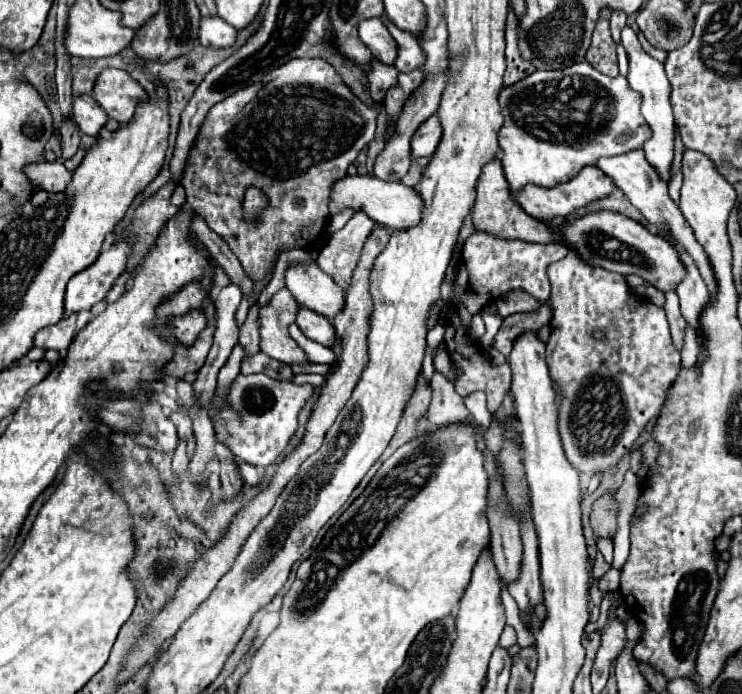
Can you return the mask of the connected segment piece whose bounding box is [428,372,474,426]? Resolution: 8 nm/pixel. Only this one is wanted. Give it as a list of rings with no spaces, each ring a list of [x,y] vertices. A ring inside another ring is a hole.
[[[434,372],[430,384],[432,384],[432,402],[428,408],[428,418],[434,426],[446,426],[450,422],[462,420],[474,422],[464,406],[464,398],[456,394],[452,382],[446,382],[442,374]]]

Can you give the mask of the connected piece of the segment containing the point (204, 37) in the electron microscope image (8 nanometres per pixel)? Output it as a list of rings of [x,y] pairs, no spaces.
[[[202,18],[200,22],[200,44],[212,50],[226,50],[232,48],[236,42],[236,30],[228,22],[222,22],[222,18]]]

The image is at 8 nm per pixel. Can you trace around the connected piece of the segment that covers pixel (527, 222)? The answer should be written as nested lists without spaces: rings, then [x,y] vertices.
[[[498,158],[488,162],[486,168],[482,168],[478,186],[476,186],[476,204],[472,208],[476,230],[486,230],[490,234],[498,234],[502,238],[518,238],[524,242],[536,242],[536,244],[558,244],[560,234],[554,232],[548,224],[538,222],[530,214],[526,214],[520,204],[514,200],[510,190],[506,190],[506,178],[502,178],[502,166],[498,166]]]

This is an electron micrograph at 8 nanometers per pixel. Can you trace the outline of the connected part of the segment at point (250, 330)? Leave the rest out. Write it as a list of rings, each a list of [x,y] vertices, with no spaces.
[[[256,302],[250,306],[244,326],[240,328],[238,344],[244,348],[244,358],[250,358],[260,352],[260,322],[258,322],[258,306]]]

